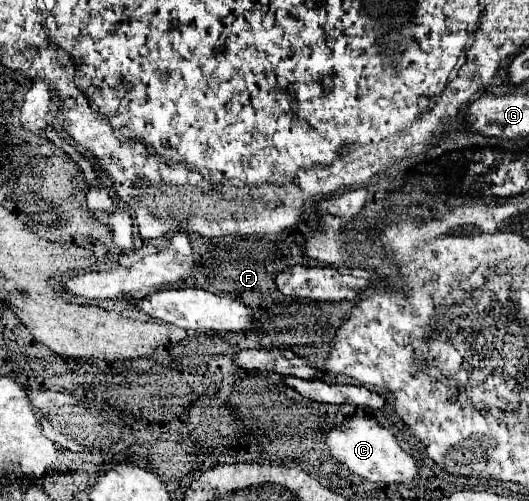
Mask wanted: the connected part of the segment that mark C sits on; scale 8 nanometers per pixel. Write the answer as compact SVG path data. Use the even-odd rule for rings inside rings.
M354 417L348 423L334 427L327 435L326 445L334 459L342 461L354 475L364 479L382 483L408 483L418 477L416 459L400 447L390 429L382 427L370 417Z

